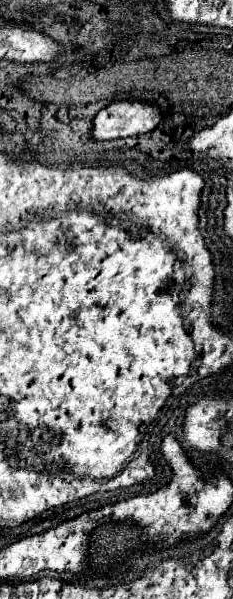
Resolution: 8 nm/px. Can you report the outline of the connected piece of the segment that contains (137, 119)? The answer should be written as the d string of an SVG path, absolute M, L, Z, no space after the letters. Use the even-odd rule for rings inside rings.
M115 100L95 116L93 136L97 140L115 140L153 132L161 122L157 104L143 100Z

